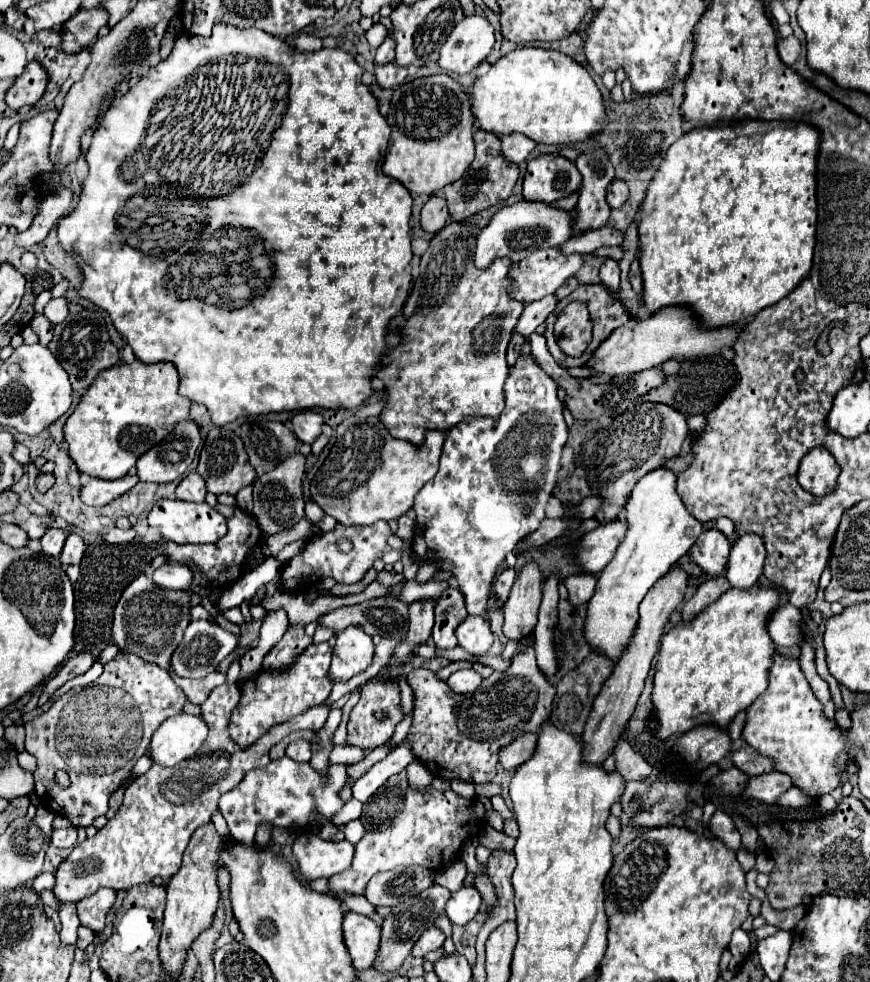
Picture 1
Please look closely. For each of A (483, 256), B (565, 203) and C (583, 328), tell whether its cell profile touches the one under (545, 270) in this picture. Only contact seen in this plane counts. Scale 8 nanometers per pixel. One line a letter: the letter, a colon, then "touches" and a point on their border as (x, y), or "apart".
A: touches (535, 252)
B: apart
C: apart

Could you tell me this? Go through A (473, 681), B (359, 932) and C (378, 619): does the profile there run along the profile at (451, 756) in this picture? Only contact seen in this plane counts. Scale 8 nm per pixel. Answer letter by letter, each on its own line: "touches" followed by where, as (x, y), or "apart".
A: touches (462, 693)
B: apart
C: apart

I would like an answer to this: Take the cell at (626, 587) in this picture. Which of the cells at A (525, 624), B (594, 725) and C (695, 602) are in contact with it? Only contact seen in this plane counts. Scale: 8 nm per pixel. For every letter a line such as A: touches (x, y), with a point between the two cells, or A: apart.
A: apart
B: touches (638, 612)
C: apart

